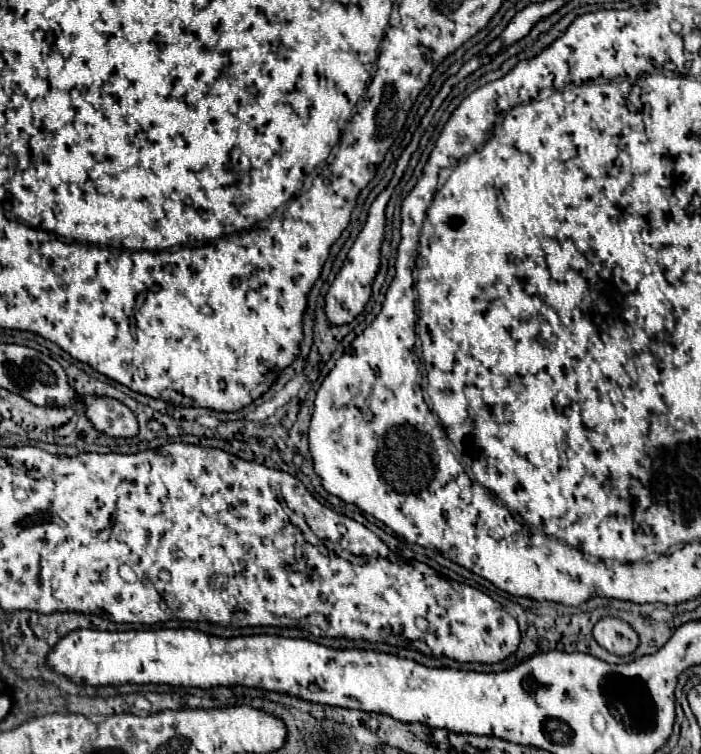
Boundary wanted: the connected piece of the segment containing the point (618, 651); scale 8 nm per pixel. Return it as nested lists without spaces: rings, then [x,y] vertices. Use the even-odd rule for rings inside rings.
[[[603,617],[593,627],[593,639],[615,655],[629,655],[635,651],[639,637],[623,619]]]

